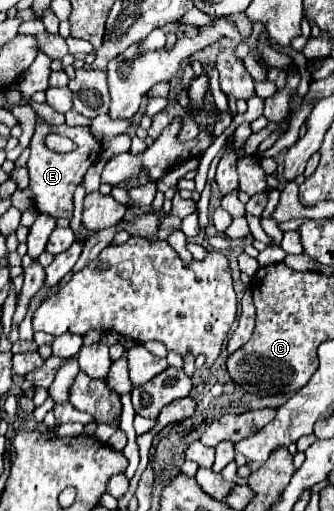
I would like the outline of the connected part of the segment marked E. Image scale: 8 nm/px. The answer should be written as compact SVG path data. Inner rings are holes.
M36 118L36 128L34 136L30 142L30 158L28 158L28 172L30 172L30 190L34 192L34 202L38 212L46 212L54 218L72 218L72 196L76 186L82 182L86 170L98 160L100 156L100 144L98 140L90 134L90 128L72 128L72 126L52 126L44 122L42 118ZM56 132L60 136L66 136L74 140L76 150L70 154L58 154L52 152L44 146L44 136Z

